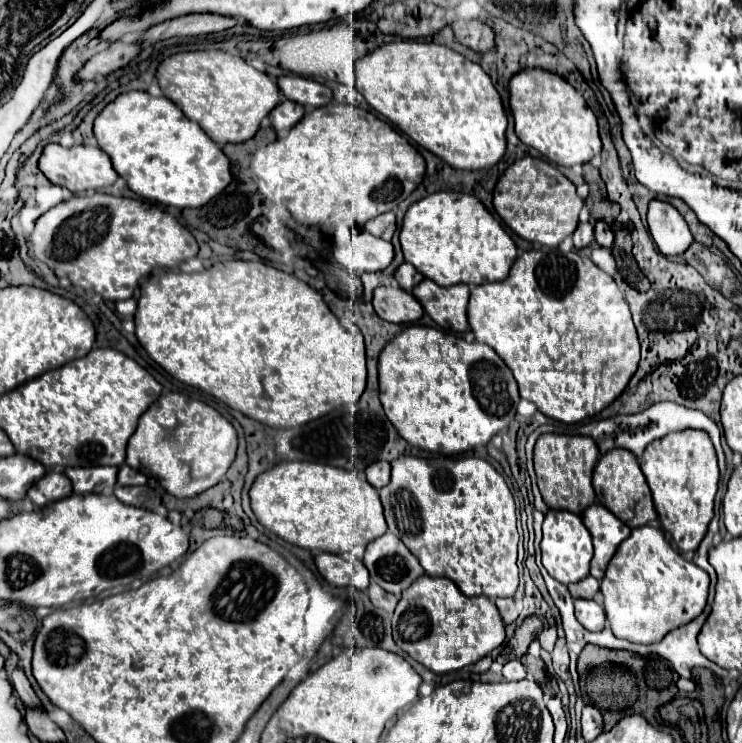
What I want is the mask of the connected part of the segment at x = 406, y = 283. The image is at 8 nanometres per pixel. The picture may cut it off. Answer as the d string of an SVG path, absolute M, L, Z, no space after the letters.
M402 262L398 268L396 268L396 272L394 272L394 278L396 278L396 282L400 284L400 288L404 288L404 290L412 290L416 284L420 284L422 282L422 274L412 266L412 264L408 264L408 262Z

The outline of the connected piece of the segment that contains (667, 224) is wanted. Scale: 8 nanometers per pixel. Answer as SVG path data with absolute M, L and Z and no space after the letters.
M662 200L650 202L648 230L664 256L680 256L694 242L688 224L680 216L680 212L672 204Z

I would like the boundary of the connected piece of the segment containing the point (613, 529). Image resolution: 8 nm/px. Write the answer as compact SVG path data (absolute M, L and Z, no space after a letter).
M600 502L588 506L588 510L584 510L582 514L582 520L594 540L594 558L590 574L596 580L602 580L618 544L630 536L630 528L620 522L608 508L600 506Z

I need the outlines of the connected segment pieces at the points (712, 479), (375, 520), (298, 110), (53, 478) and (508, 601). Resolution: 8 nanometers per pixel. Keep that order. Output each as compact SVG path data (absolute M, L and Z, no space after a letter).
M702 430L668 434L646 446L644 456L640 458L640 468L652 490L652 500L662 528L672 536L680 552L696 550L714 516L714 496L720 478L716 452L708 434Z
M282 462L258 474L248 494L252 512L264 528L306 550L344 554L352 552L356 544L370 544L388 530L378 490L344 468L316 462Z
M282 98L278 102L278 106L272 110L272 114L268 116L270 122L272 122L272 128L276 132L288 132L302 116L304 116L304 108L288 98Z
M46 472L30 490L28 490L28 498L36 504L36 506L46 506L50 502L56 502L60 498L66 498L72 494L72 484L68 480L66 474L62 472Z
M498 598L496 606L500 610L500 616L502 616L504 624L512 624L518 618L518 610L516 610L512 598Z

